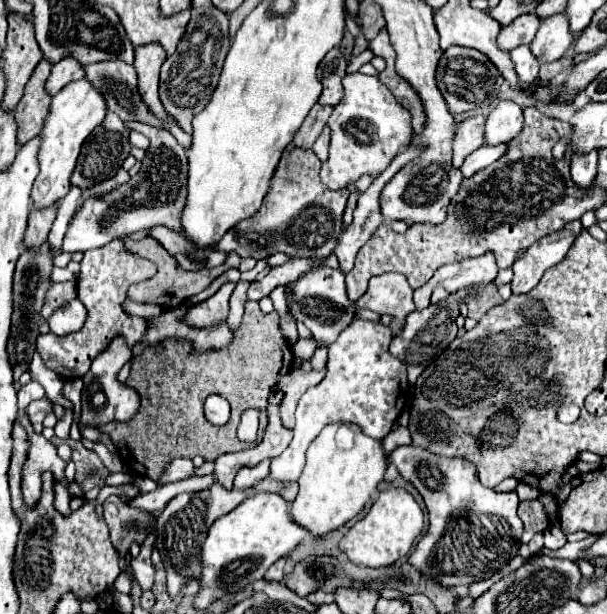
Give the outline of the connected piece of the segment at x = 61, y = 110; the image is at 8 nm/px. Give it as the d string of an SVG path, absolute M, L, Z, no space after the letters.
M79 79L73 81L71 85L65 85L65 89L53 97L45 127L41 131L43 141L37 155L41 171L33 185L33 195L31 195L33 207L49 207L67 195L71 187L69 179L75 169L81 145L89 137L89 133L103 123L105 115L107 115L107 101L101 89L91 85L87 79Z

